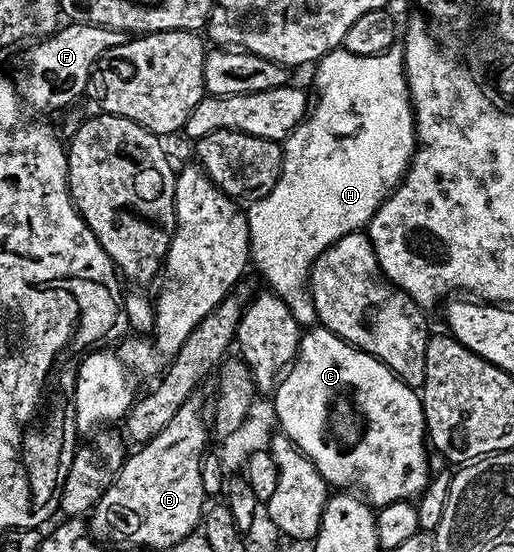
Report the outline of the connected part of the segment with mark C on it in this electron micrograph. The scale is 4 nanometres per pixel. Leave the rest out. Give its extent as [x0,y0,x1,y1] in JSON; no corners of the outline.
[273,326,433,508]

